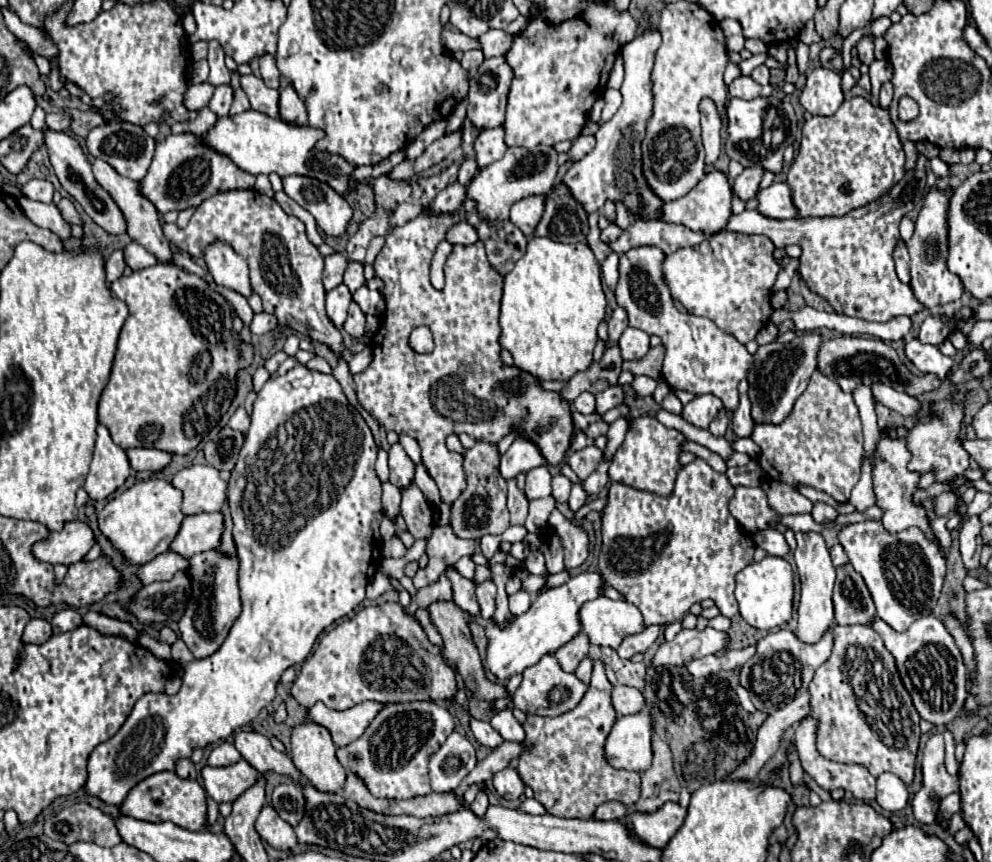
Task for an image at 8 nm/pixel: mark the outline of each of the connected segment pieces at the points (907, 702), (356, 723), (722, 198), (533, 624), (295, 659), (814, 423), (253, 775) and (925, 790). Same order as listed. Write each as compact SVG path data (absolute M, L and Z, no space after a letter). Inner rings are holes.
M835 626L835 644L829 660L815 672L809 692L811 692L811 704L813 712L811 716L819 720L817 730L817 750L835 762L845 764L863 764L873 776L879 776L883 772L897 774L905 784L913 782L913 770L915 770L915 756L919 746L919 714L911 702L909 692L905 690L893 654L885 648L881 642L881 636L869 628L869 626Z
M317 702L313 708L309 708L309 720L325 726L337 746L347 746L365 732L365 728L383 708L385 704L381 702L361 702L349 710L339 712L329 710L323 702Z
M711 170L705 174L703 180L699 180L699 184L689 194L685 194L683 198L673 200L669 204L663 204L661 220L683 224L695 232L699 230L699 232L705 232L707 236L711 236L725 228L725 224L731 216L731 198L733 198L733 188L731 188L727 174L723 174L721 170Z
M581 572L573 576L567 584L549 588L537 596L537 600L531 604L531 608L515 616L507 628L499 628L493 619L484 619L481 616L470 617L471 622L476 622L485 626L489 646L487 646L487 668L499 678L499 680L509 680L513 674L523 672L525 668L537 664L541 656L555 652L563 644L567 644L573 636L581 632L581 620L579 620L579 610L587 600L595 600L603 596L605 580L601 578L601 572Z
M299 364L299 366L291 368L287 374L265 382L265 386L257 394L253 414L251 414L251 428L245 436L245 444L239 452L239 460L237 460L237 464L231 472L231 478L229 478L229 508L231 508L231 518L233 518L233 542L235 542L237 558L239 558L239 590L241 590L243 612L237 618L237 622L231 626L229 636L225 638L221 648L213 656L193 660L185 666L185 674L181 678L183 686L175 696L145 694L143 698L137 700L133 712L129 714L129 718L125 720L121 730L113 738L99 744L91 752L89 766L87 766L89 778L87 778L87 784L85 784L89 794L101 798L107 804L121 806L123 800L127 798L129 790L135 788L141 780L149 778L151 774L163 772L163 770L175 770L175 762L181 760L181 758L189 758L195 748L205 748L207 744L225 740L237 728L241 728L243 724L249 724L275 698L275 688L279 684L281 674L287 668L291 668L295 664L301 664L309 656L317 636L327 626L331 626L335 620L339 620L341 616L351 614L365 600L365 586L367 586L369 578L377 572L377 566L379 566L379 560L381 560L379 524L383 520L383 506L381 506L381 480L375 472L375 458L377 458L377 444L373 440L373 434L371 434L369 426L365 424L363 416L349 404L349 400L343 394L339 382L333 376L321 374L321 372L315 372L315 370L307 370L305 366Z
M819 370L813 372L807 390L801 394L801 398L797 398L791 414L781 424L755 422L751 440L761 448L757 460L763 470L765 482L783 482L793 490L799 490L799 486L809 486L827 492L837 502L847 502L853 486L859 482L863 462L863 430L859 410L853 402L853 396L849 392L843 392L841 386L825 378L825 374L821 374Z
M239 760L237 764L225 766L225 768L213 768L205 766L201 770L205 790L207 794L217 802L233 802L233 798L239 798L253 782L257 782L259 772L249 766L249 762Z
M931 732L929 740L923 748L923 788L915 794L913 798L913 814L921 824L933 824L935 822L935 810L937 810L937 802L941 798L945 798L947 794L959 792L959 778L957 776L949 776L945 770L945 746L943 746L943 736L941 732Z

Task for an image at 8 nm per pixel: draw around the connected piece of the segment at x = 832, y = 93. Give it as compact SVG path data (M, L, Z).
M815 68L807 74L807 84L799 98L801 106L809 114L817 116L831 116L843 104L843 90L841 90L841 74L829 68Z

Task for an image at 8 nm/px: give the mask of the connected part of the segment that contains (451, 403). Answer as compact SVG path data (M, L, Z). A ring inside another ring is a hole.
M427 206L421 208L417 218L409 220L403 226L391 228L387 234L383 250L377 254L373 262L375 278L383 282L383 298L385 298L385 318L383 318L383 350L379 358L373 356L369 368L355 378L357 398L361 406L385 426L385 430L395 430L397 434L409 434L419 442L423 464L431 478L437 482L441 500L451 504L461 490L465 488L465 474L461 474L461 454L449 452L445 446L445 438L455 432L467 432L475 440L499 442L503 438L503 426L509 430L517 430L519 434L529 436L533 440L545 460L549 464L561 464L565 452L569 448L573 436L571 410L567 402L559 396L559 392L545 392L537 386L537 380L519 370L509 368L501 362L501 326L499 326L499 306L501 306L501 288L503 278L491 268L485 248L481 242L473 246L453 246L451 256L445 264L445 286L443 290L435 290L429 280L429 268L439 242L445 240L447 231L456 224L457 214L425 214ZM415 326L429 326L435 340L435 350L431 354L415 354L409 348L409 334Z

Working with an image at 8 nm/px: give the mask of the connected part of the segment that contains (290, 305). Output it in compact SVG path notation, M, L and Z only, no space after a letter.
M227 190L207 198L185 228L163 222L163 232L167 240L193 258L203 258L209 242L229 242L249 262L251 286L261 296L267 314L277 316L279 324L311 340L333 346L335 352L343 350L341 334L325 314L325 288L321 284L323 254L309 242L305 224L297 216L283 212L273 198L257 190Z

